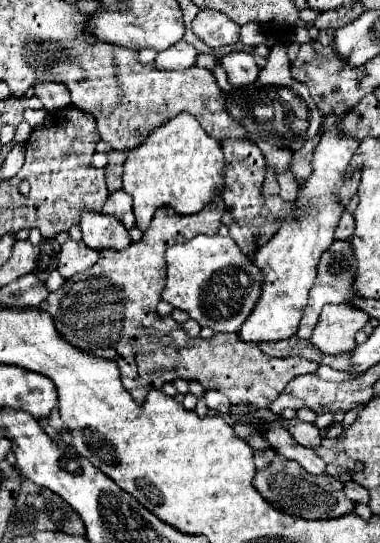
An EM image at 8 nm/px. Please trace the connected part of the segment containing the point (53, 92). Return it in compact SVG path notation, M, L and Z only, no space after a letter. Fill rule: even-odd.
M41 81L33 85L33 95L37 99L41 99L43 107L47 111L57 111L57 109L65 109L71 99L69 99L69 91L65 89L65 85L55 83L55 81Z

